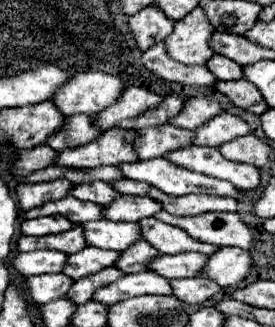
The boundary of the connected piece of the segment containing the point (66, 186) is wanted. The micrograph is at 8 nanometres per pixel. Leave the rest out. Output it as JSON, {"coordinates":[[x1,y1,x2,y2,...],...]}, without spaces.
{"coordinates":[[50,181,50,183,20,183,16,187,16,197,22,211,28,211,36,205,42,205,44,201,56,201,60,197,66,197,70,193,72,183,70,181]]}

